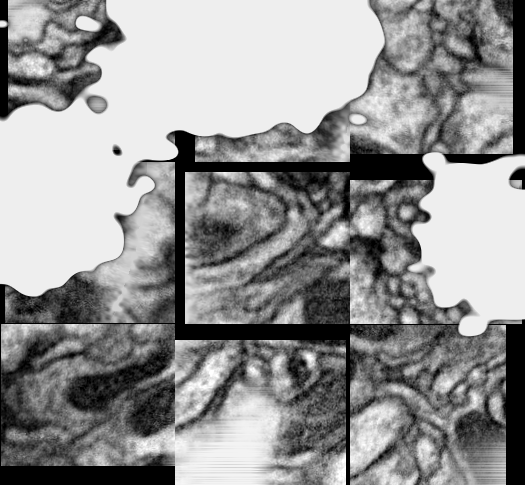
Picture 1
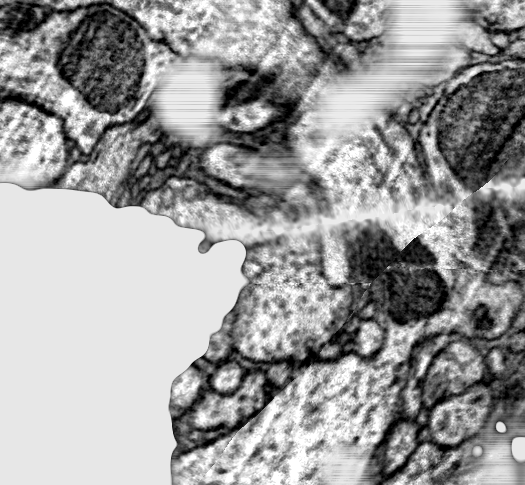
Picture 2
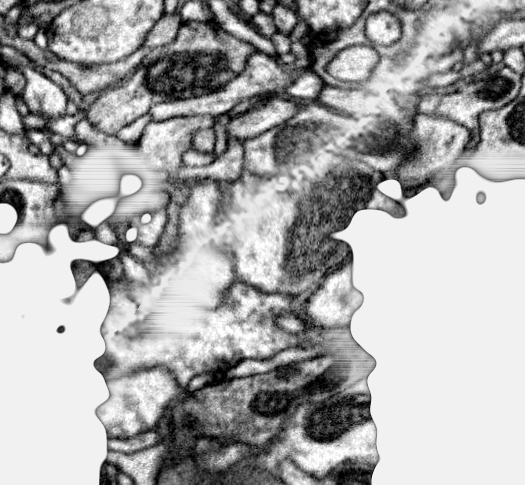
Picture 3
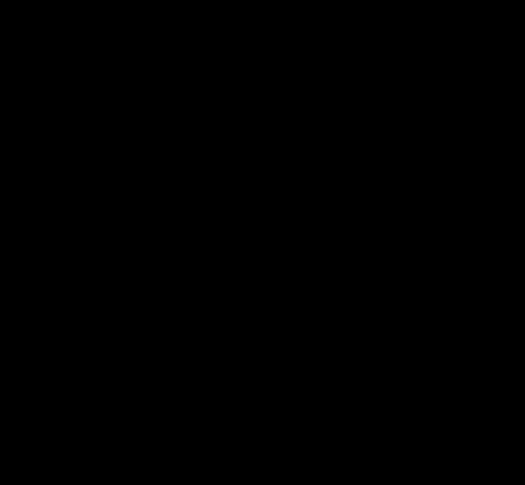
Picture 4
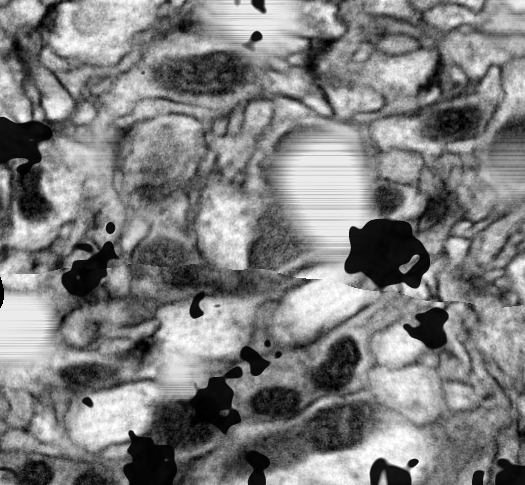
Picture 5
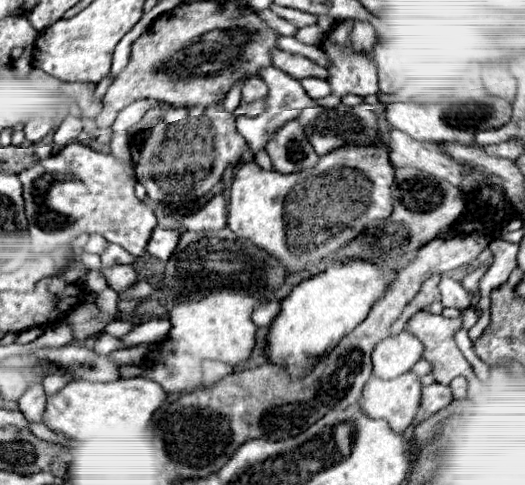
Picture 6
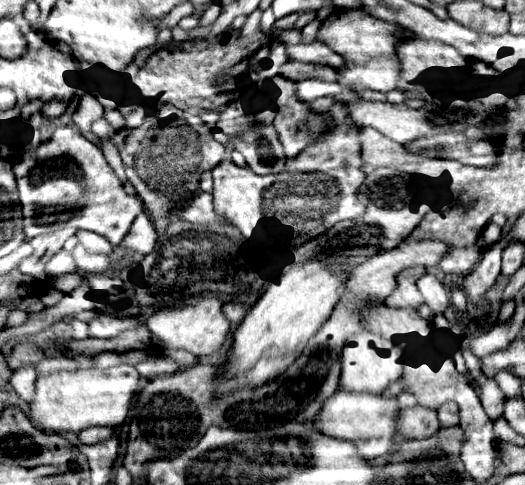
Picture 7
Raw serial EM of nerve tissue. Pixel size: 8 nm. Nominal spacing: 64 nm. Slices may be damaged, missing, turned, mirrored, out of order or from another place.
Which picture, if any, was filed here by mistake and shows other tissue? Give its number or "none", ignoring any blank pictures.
2

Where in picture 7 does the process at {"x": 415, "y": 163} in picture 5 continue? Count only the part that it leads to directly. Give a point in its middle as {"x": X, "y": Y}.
{"x": 475, "y": 194}

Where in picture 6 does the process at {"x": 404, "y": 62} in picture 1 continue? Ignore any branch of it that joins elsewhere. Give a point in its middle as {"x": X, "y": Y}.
{"x": 399, "y": 401}

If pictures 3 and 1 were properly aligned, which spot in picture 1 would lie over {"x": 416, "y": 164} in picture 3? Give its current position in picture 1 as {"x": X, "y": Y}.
{"x": 397, "y": 341}

